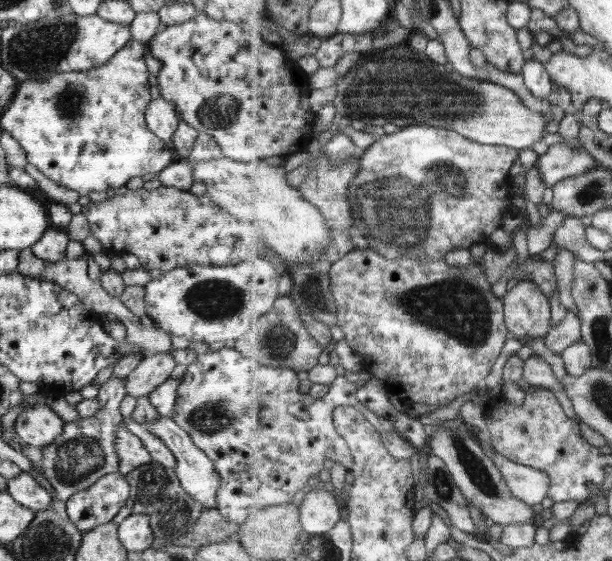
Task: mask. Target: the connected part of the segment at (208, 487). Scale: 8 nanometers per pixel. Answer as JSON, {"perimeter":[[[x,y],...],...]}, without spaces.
{"perimeter":[[[159,415],[159,417],[155,417],[153,423],[147,423],[146,427],[155,436],[161,438],[167,448],[173,452],[176,459],[176,476],[183,489],[203,507],[207,509],[215,508],[215,505],[217,505],[217,489],[221,487],[221,484],[219,484],[221,483],[221,478],[219,478],[219,473],[215,470],[211,458],[207,457],[207,454],[192,442],[190,435],[181,429],[175,423],[175,420],[169,417]]]}

